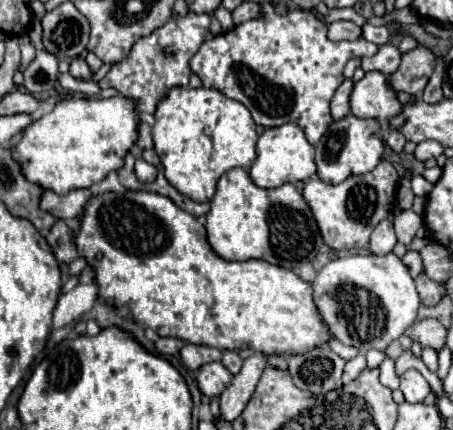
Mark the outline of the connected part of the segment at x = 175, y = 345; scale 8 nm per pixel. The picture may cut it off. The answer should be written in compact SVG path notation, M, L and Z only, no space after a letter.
M159 338L159 340L155 342L155 346L157 346L157 352L159 352L159 354L171 356L171 354L177 354L177 352L185 346L185 342L179 340L179 338Z

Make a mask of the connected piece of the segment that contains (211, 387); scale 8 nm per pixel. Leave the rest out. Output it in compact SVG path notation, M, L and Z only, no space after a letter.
M211 362L199 370L197 382L199 382L199 390L207 398L215 398L231 384L231 378L233 374L221 362Z

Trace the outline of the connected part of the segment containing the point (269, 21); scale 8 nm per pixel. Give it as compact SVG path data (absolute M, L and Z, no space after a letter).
M261 2L261 16L257 20L243 22L233 30L203 42L197 54L191 56L189 66L201 78L205 88L217 88L225 96L247 106L257 124L273 128L285 122L293 122L303 128L311 144L317 144L327 126L333 122L329 102L335 94L335 88L345 80L343 68L347 60L355 56L373 56L375 52L377 46L369 44L365 38L359 38L355 42L331 42L327 38L327 24L319 20L311 10L291 8L285 14L277 14L271 2Z

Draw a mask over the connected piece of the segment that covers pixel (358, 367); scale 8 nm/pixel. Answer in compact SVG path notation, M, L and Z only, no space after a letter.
M359 354L355 356L353 360L349 360L345 364L345 372L343 372L343 384L349 384L353 382L361 372L365 370L365 354Z

